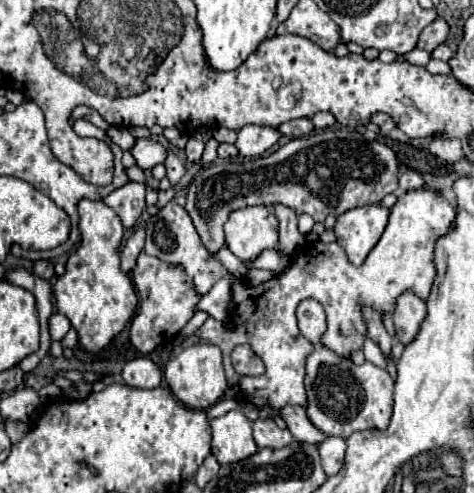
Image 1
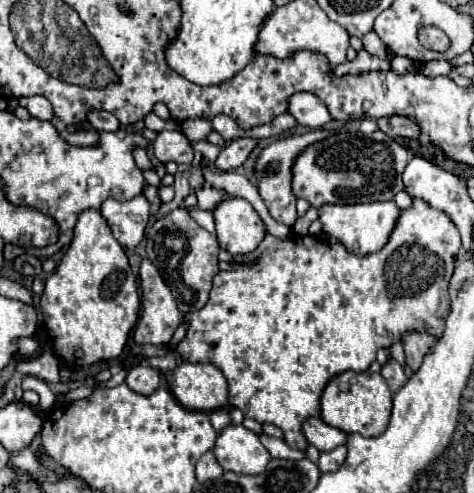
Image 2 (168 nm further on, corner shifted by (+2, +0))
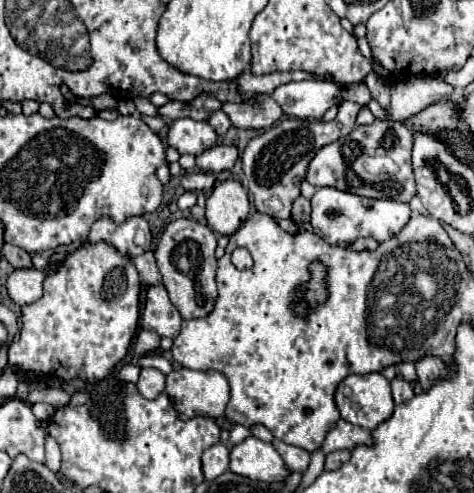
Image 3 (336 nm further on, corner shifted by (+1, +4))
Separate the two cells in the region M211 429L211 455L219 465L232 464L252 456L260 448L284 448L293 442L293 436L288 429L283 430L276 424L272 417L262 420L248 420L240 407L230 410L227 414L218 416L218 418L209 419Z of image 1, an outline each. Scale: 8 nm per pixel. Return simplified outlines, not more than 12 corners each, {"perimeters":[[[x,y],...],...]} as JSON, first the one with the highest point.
{"perimeters":[[[240,407],[209,419],[211,455],[232,464],[259,450]],[[272,417],[252,421],[257,448],[284,448],[293,442]]]}

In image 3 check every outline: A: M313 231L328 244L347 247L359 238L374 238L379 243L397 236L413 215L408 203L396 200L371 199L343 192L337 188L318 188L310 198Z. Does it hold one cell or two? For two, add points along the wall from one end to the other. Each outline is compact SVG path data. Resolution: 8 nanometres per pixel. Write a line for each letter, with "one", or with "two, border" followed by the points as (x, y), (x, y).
A: one

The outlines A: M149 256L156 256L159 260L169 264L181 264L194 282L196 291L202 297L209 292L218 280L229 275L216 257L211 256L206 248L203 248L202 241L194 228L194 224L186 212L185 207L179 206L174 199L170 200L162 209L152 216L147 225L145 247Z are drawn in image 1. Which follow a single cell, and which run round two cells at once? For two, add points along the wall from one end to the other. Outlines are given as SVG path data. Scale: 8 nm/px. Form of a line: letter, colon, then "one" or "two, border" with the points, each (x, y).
A: one

